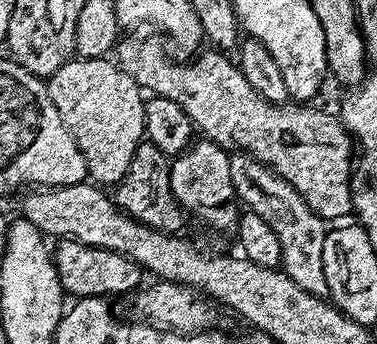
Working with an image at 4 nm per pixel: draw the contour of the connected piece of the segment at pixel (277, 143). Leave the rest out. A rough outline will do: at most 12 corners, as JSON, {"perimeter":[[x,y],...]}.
{"perimeter":[[224,52],[119,64],[198,134],[250,153],[333,223],[353,213],[340,116],[263,99]]}

